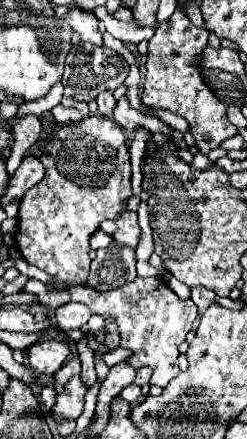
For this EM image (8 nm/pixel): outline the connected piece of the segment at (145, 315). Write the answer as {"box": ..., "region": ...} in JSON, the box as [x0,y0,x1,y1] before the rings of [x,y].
{"box":[26,276,198,388],"region":[[[160,276],[136,278],[110,292],[92,292],[88,286],[76,286],[76,288],[50,292],[46,290],[44,284],[36,280],[30,282],[26,290],[38,294],[40,304],[50,310],[56,310],[58,306],[66,302],[82,302],[92,310],[92,314],[100,314],[102,318],[112,320],[120,330],[120,346],[132,350],[132,356],[128,356],[128,362],[134,368],[148,366],[154,370],[150,384],[164,388],[174,376],[180,374],[178,346],[186,340],[186,334],[190,332],[192,322],[198,315],[196,314],[198,308],[191,299],[182,300],[180,296],[176,296]]]}

